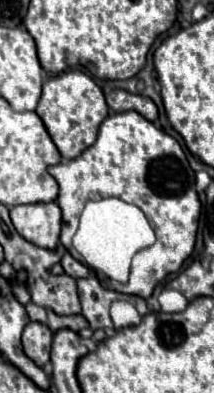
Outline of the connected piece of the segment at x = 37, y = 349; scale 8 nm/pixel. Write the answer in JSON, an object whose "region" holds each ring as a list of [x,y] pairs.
{"region":[[[30,322],[22,332],[22,348],[24,354],[36,364],[46,366],[50,360],[50,346],[52,346],[52,332],[46,324]]]}

